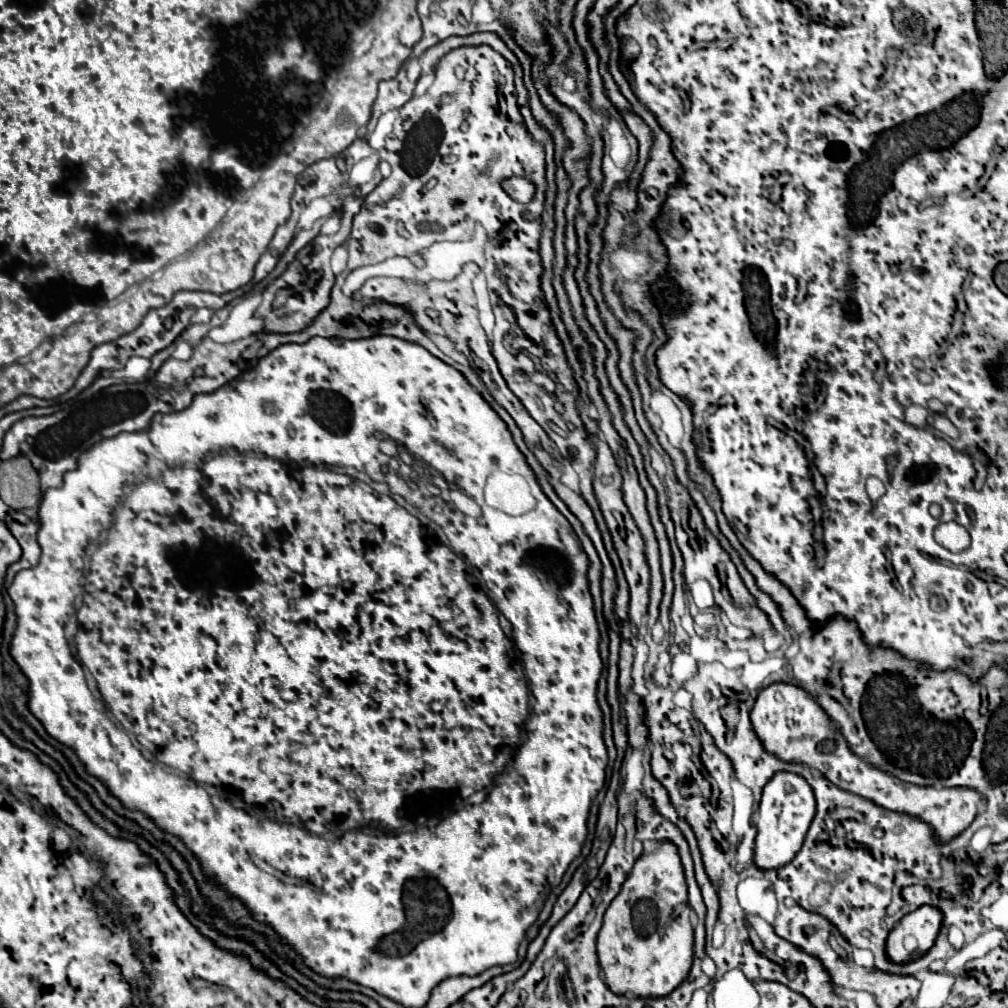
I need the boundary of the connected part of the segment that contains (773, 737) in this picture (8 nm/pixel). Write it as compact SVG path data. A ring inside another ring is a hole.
M772 684L762 688L756 704L750 712L752 728L766 748L766 752L776 754L782 762L798 762L806 764L810 770L818 770L826 780L834 786L854 792L886 810L902 812L906 816L914 816L934 830L934 838L940 844L950 842L952 838L960 836L974 820L978 804L982 796L970 788L924 788L914 784L904 784L898 778L880 772L878 768L866 764L858 756L854 756L846 744L846 740L832 730L830 720L816 704L816 700L798 686L792 684Z

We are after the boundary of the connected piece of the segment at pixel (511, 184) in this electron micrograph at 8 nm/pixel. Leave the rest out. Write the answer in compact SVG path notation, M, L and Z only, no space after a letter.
M510 178L506 180L504 184L504 190L518 202L530 202L532 200L532 194L534 194L534 186L524 180L524 178Z

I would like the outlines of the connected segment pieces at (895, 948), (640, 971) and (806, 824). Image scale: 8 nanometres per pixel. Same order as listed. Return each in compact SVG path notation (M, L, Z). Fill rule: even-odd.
M922 906L906 914L890 932L886 940L886 954L890 962L906 964L916 958L922 958L928 948L934 946L934 940L942 926L942 914L938 908ZM914 940L914 946L908 948L908 942Z
M662 842L658 852L644 852L636 860L628 880L622 884L620 894L612 900L610 908L604 914L604 924L600 928L596 944L604 982L618 996L622 996L624 992L632 992L636 998L662 998L674 992L678 984L682 984L692 966L694 930L690 922L684 870L674 844Z
M778 772L764 788L762 800L758 806L758 818L754 822L758 834L754 840L754 864L760 870L778 870L794 860L794 856L800 852L804 844L804 836L810 828L810 822L816 812L816 800L812 794L812 788L806 784L804 778L790 774L790 772Z

